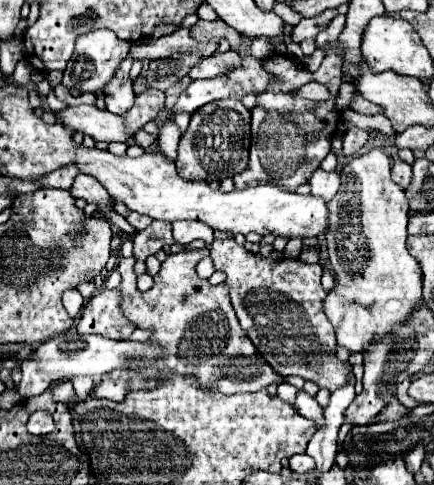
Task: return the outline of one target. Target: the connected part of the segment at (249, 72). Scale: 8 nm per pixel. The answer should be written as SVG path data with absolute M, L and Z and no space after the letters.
M240 46L240 56L244 58L244 68L240 68L240 70L232 70L232 72L228 72L228 74L224 74L224 76L218 76L218 78L212 78L212 80L194 80L194 82L190 82L190 86L180 94L180 98L178 98L178 102L174 104L174 108L170 110L170 114L166 116L166 120L174 120L174 116L178 114L178 112L186 112L186 114L194 114L198 108L202 108L204 104L210 104L210 102L214 102L214 100L222 100L222 98L244 98L246 94L262 94L262 92L266 92L268 90L268 84L272 82L272 80L276 80L270 72L266 72L264 70L264 66L262 66L262 62L258 62L258 60L254 60L254 58L250 58L250 56L246 56L244 54L244 46Z

